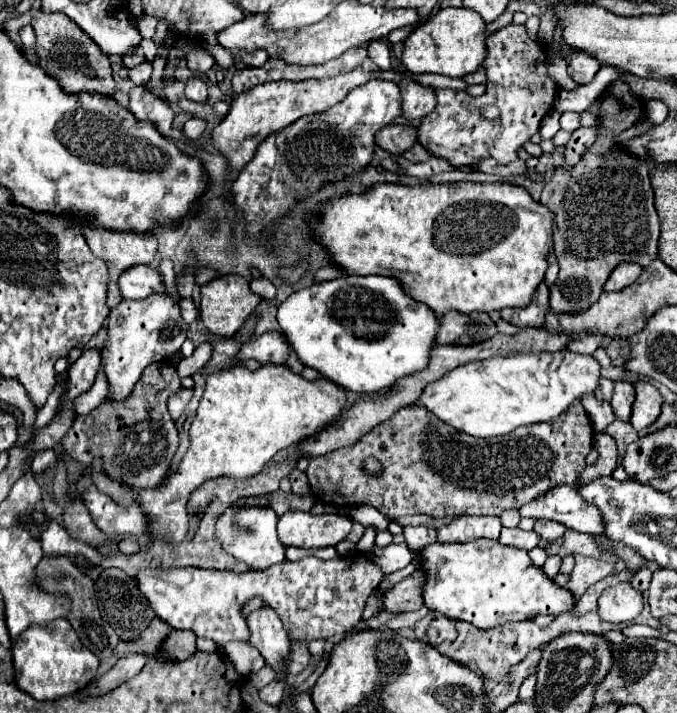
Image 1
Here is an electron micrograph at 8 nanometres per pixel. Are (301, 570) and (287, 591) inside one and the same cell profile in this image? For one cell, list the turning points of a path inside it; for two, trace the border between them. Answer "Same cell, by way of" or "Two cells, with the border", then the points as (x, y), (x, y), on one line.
Same cell, by way of (299, 583)

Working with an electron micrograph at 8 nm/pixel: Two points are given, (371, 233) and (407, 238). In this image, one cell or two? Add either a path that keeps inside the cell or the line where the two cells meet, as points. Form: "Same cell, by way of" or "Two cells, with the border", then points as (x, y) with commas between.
Same cell, by way of (372, 234)

